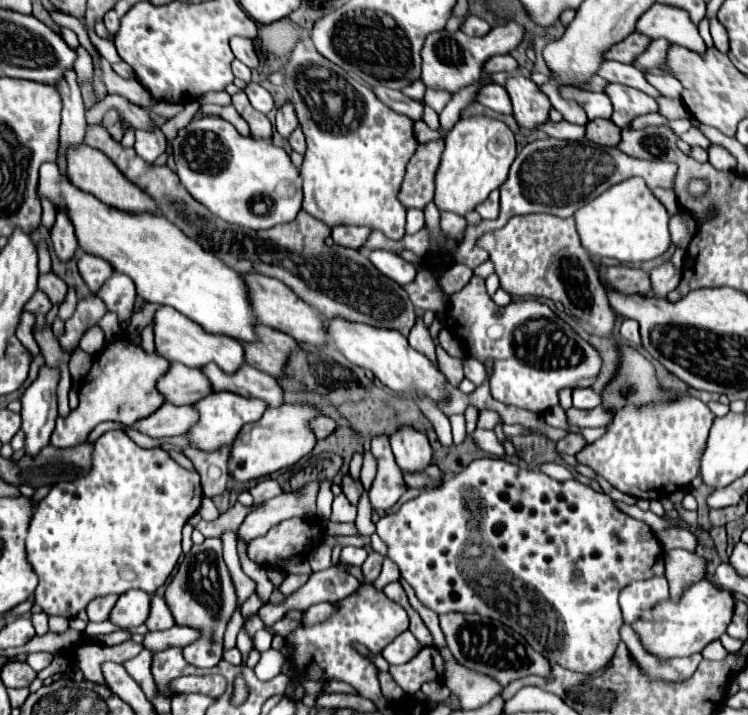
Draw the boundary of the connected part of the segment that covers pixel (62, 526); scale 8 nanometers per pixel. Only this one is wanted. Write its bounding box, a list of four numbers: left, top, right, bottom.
[27,431,201,619]

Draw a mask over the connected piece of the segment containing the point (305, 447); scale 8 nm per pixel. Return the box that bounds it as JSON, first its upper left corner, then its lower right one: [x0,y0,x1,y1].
[229,403,319,483]

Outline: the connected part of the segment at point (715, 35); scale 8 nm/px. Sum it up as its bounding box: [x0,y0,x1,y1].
[710,18,729,53]

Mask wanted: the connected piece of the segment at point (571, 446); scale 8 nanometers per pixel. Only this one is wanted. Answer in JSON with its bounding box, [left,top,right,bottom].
[557,433,587,455]

